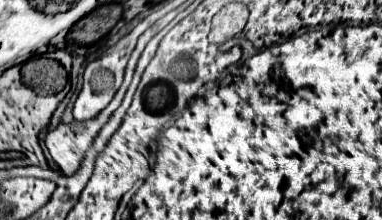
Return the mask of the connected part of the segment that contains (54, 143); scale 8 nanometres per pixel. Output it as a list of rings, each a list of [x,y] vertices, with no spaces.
[[[111,101],[109,107],[105,111],[101,111],[101,115],[97,115],[97,119],[91,119],[85,123],[73,121],[71,125],[59,125],[57,129],[49,131],[45,145],[47,145],[53,161],[59,165],[59,169],[65,175],[73,175],[79,169],[85,153],[93,145],[93,139],[97,137],[101,127],[111,119],[111,115],[117,111],[117,107],[119,105],[113,105],[113,101]]]

